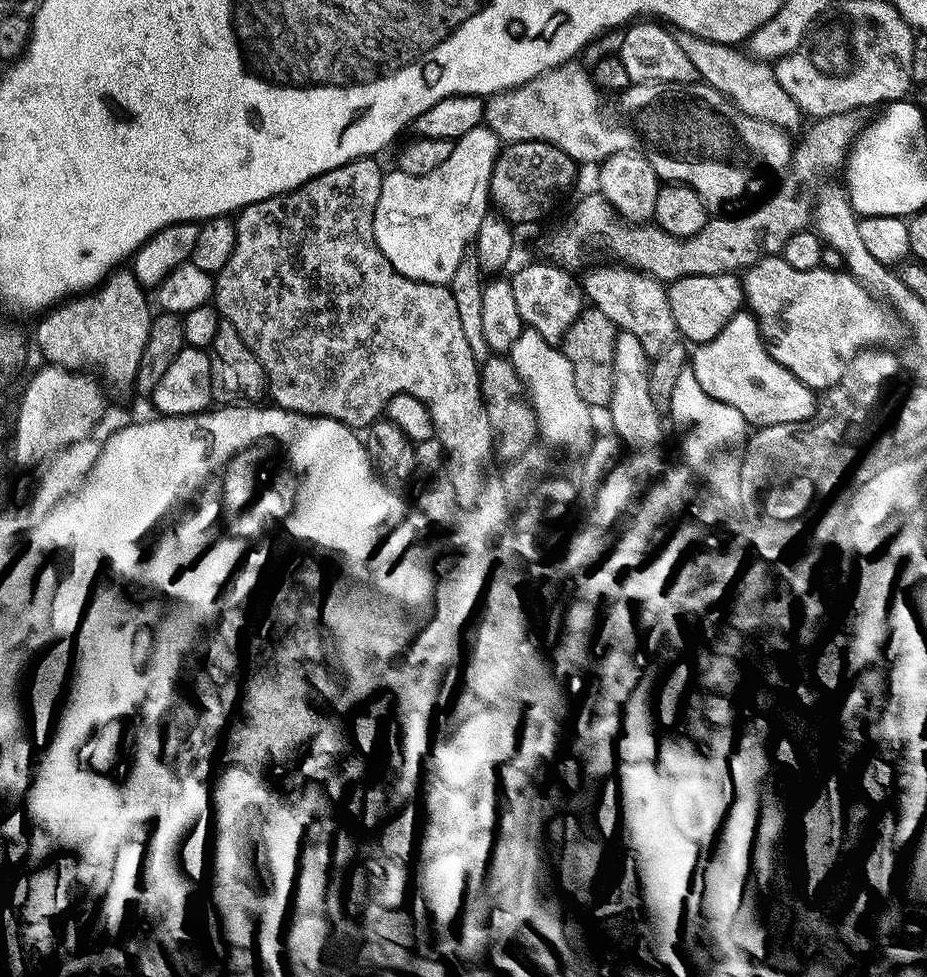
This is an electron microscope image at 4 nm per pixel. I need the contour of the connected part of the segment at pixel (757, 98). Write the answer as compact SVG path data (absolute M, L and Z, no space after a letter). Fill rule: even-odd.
M677 29L674 38L678 46L685 51L686 58L690 59L697 77L722 93L744 113L752 117L761 117L764 121L769 121L788 132L794 132L804 119L800 107L790 94L783 90L782 84L777 80L775 69L767 61L750 57L733 45L698 38L689 31Z

